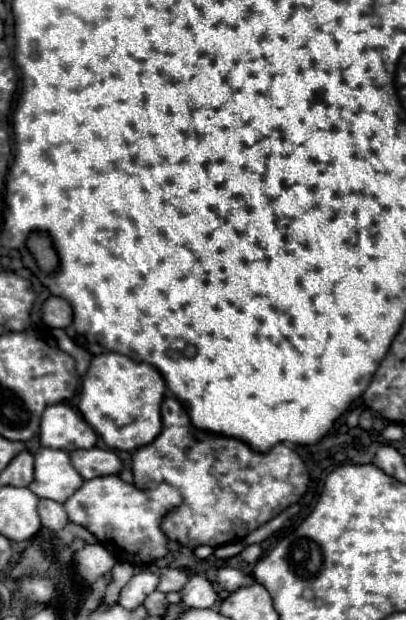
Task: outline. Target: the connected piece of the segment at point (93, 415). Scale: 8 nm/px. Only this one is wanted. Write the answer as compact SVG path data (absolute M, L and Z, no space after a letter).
M107 351L91 359L91 367L81 387L79 411L109 449L133 451L141 445L149 445L161 431L159 405L163 393L165 381L157 369L147 363L137 363L121 353Z

